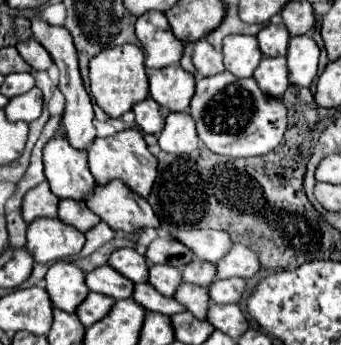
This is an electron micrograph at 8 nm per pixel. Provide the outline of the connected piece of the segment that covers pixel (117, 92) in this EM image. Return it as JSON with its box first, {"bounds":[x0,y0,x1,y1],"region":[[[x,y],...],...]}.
{"bounds":[90,44,148,118],"region":[[[136,44],[108,48],[90,60],[90,94],[96,104],[110,116],[120,118],[124,112],[144,98],[148,98],[148,78],[144,72],[144,54]]]}

